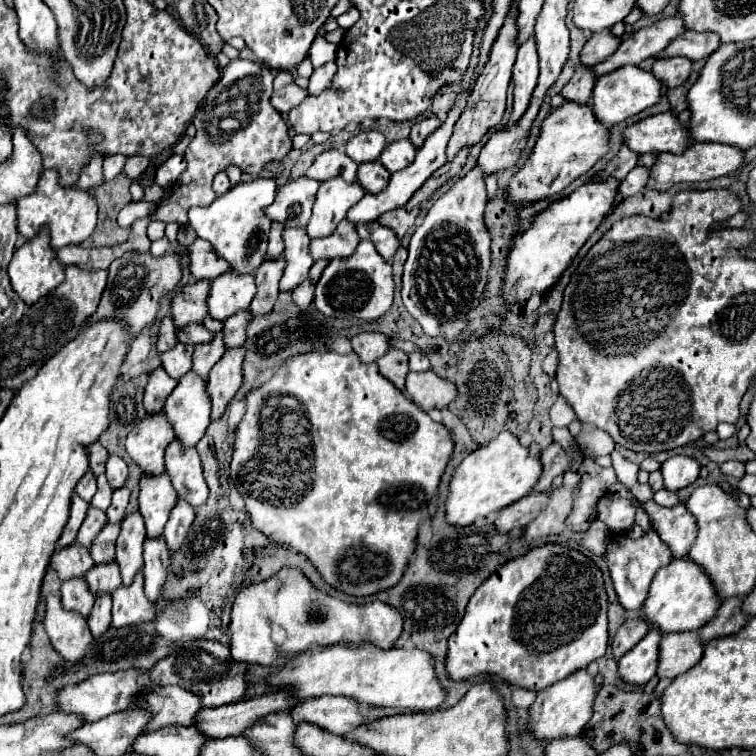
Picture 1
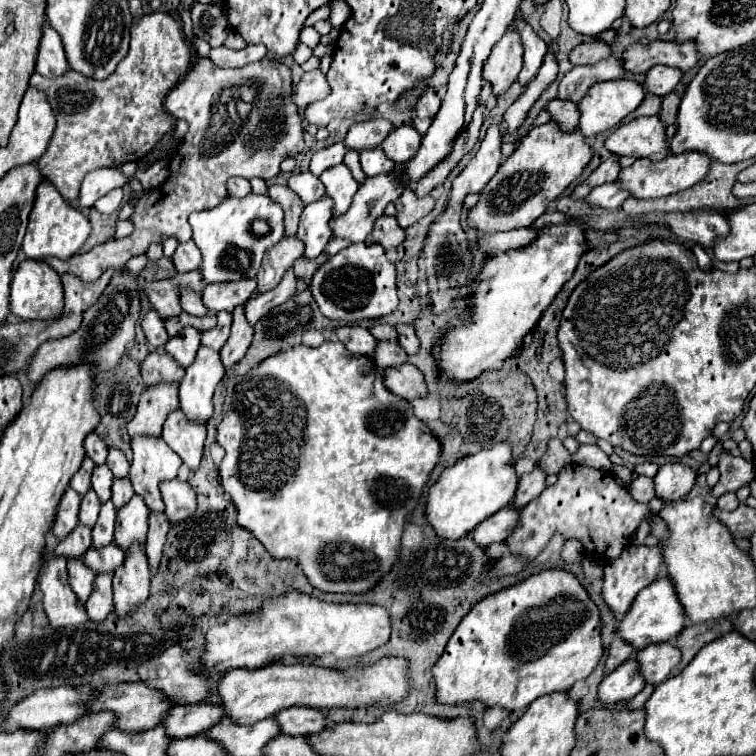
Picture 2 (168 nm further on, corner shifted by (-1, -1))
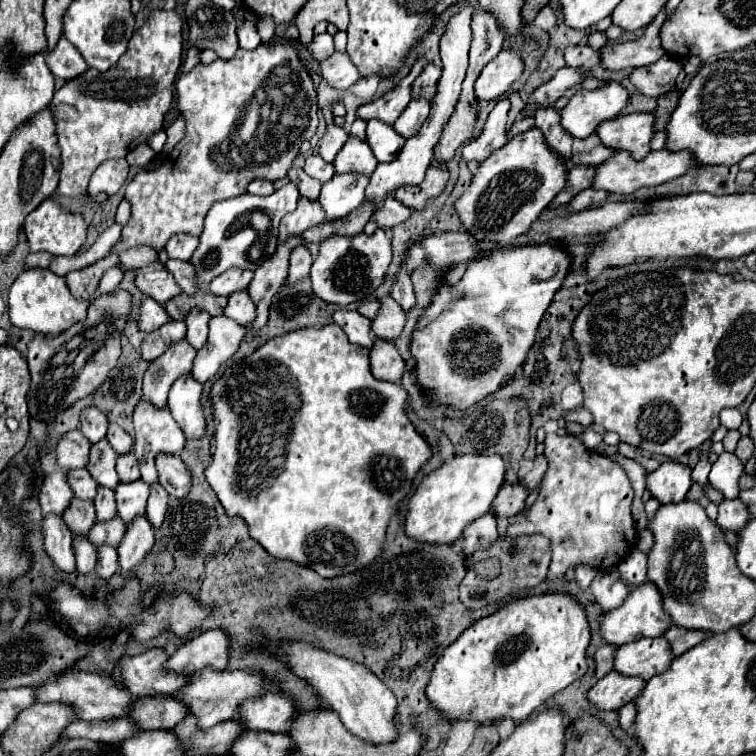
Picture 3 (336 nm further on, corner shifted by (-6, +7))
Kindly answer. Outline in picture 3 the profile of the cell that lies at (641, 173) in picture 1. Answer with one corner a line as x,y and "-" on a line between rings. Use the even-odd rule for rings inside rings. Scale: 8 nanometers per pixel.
590,187
590,189
578,193
578,195
568,203
566,211
568,211
568,213
580,213
580,211
586,211
586,209
590,209
590,207
602,203
606,197
608,197
606,191
596,191
596,189

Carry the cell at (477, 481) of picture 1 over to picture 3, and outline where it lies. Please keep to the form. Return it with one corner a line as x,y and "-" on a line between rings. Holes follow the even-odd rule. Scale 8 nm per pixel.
460,455
430,471
410,497
404,533
430,545
456,543
462,531
492,509
492,501
504,483
504,461
500,455

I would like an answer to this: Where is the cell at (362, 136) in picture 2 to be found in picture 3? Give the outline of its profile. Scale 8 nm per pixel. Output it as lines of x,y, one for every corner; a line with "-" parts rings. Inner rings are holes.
418,59
410,73
396,85
392,87
386,95
370,101
370,103
364,103
358,107
358,117
362,117
364,121
370,121
370,119
382,119
386,123
394,123
400,113
406,109
406,105
410,103
410,85
412,81
420,75
420,71
424,69
426,65
426,59

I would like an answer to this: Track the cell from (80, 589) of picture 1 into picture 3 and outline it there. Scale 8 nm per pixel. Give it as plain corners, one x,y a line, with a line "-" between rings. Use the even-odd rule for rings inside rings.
74,537
74,555
76,555
76,569
84,575
94,573
94,565
96,565
96,547
90,545
88,537

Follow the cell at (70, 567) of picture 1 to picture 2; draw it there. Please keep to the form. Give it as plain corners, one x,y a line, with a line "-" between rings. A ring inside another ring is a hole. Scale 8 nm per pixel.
77,525
77,529
71,535
59,541
59,545
55,547
55,555
65,559
83,559
89,547
91,547
91,529
85,525

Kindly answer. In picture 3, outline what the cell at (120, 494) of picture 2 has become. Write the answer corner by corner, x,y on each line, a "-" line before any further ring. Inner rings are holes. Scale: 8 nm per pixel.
134,451
126,455
118,455
116,459
116,471
120,481
136,481
140,479
140,469
138,469
138,459
134,457

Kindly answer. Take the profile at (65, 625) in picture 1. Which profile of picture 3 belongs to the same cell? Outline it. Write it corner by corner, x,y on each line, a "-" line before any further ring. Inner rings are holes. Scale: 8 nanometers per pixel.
58,515
44,517
42,523
42,535
44,535
44,551
52,557
56,569
62,571
76,571
74,565
74,551
72,551
72,533
66,529
66,523

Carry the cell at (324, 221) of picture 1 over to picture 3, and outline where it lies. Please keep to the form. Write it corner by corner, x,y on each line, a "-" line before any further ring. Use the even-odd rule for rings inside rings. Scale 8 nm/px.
348,135
346,145
334,159
336,173
364,173
370,175
376,169
378,161
370,149
370,145
354,135

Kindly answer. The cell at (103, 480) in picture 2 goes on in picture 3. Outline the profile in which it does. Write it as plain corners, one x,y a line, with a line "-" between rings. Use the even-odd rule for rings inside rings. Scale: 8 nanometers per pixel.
106,439
90,445
90,459
88,459
86,469
96,479
96,483
106,485
110,489
118,485
120,479
118,479
114,463
116,463
116,455
114,455
112,445

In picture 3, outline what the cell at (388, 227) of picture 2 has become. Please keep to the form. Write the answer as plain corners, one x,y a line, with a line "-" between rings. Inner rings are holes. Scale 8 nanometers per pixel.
389,195
382,206
373,213
373,219
379,227
390,229
398,223
404,223
411,215
411,210
398,201
393,195

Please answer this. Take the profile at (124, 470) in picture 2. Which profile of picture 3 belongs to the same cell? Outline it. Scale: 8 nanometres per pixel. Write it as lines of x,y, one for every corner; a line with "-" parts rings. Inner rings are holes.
110,423
108,425
108,441
110,441
110,445
114,447
114,451
120,455
120,453
128,453
128,451
132,451
132,445
134,445
134,439
120,427
120,425
114,425
114,423

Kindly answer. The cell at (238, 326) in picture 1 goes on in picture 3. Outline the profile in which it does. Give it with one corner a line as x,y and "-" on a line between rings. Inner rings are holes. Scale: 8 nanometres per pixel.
306,245
296,247
290,255
290,273
288,273
286,285
294,285
296,281
304,279
310,273
310,267
312,267
312,255
308,247

